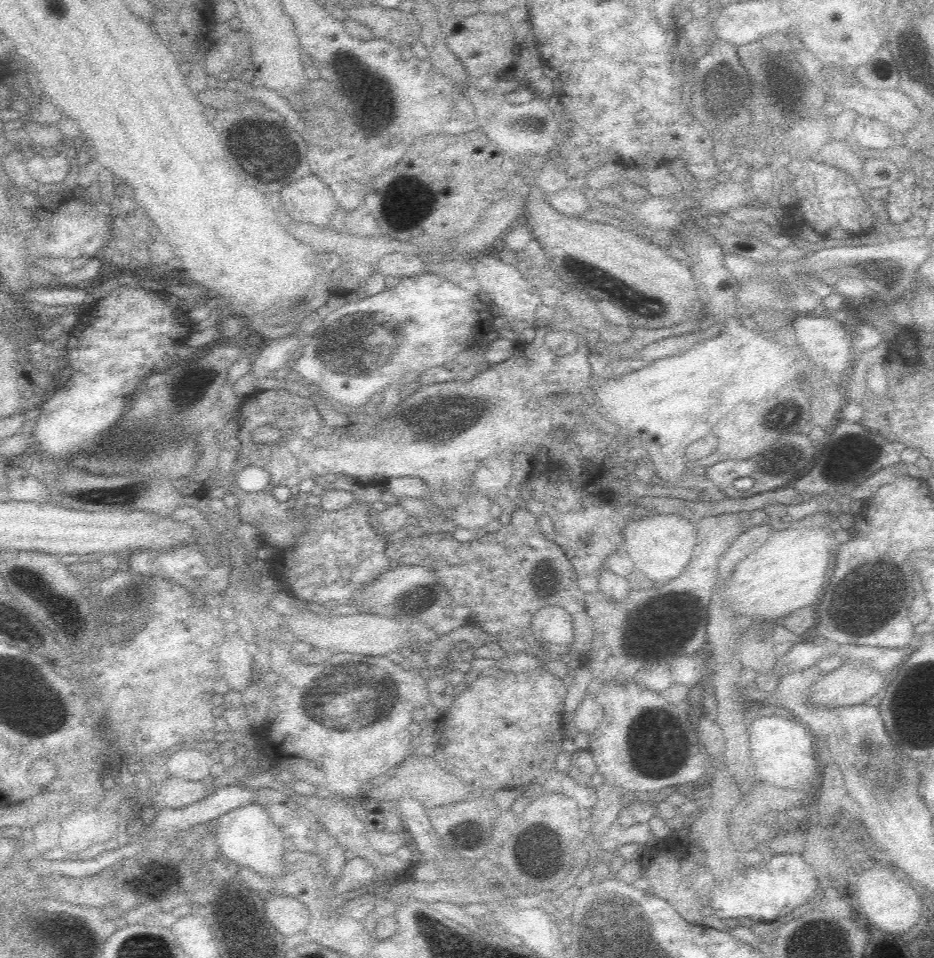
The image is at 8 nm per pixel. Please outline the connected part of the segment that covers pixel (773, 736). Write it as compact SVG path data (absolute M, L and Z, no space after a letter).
M766 716L758 718L750 724L750 752L752 762L756 768L756 776L772 786L778 788L800 788L808 790L812 782L818 778L820 766L816 764L816 750L814 750L814 736L810 730L788 718L780 716Z

